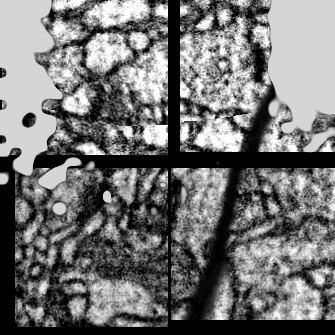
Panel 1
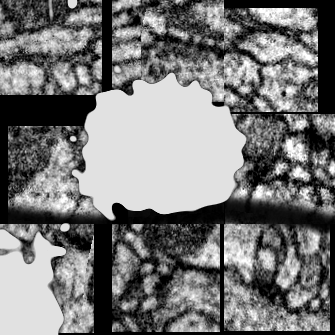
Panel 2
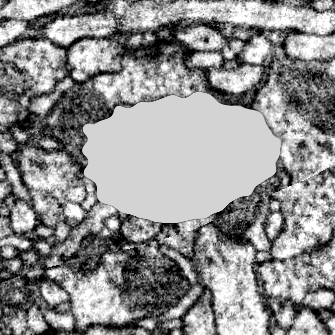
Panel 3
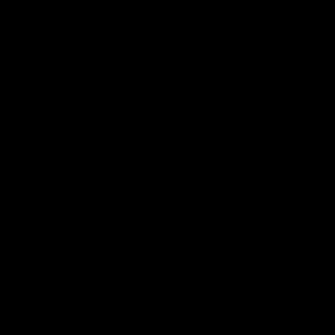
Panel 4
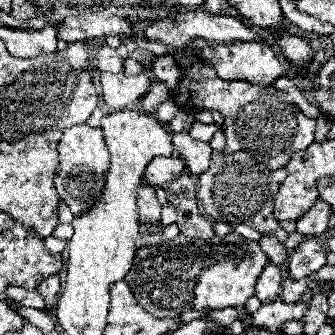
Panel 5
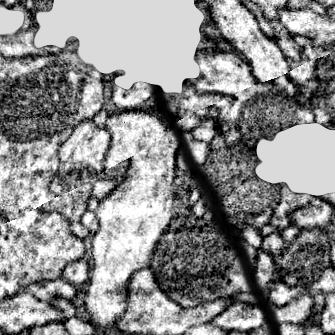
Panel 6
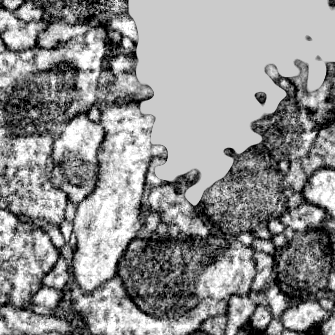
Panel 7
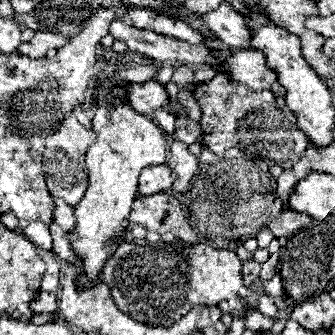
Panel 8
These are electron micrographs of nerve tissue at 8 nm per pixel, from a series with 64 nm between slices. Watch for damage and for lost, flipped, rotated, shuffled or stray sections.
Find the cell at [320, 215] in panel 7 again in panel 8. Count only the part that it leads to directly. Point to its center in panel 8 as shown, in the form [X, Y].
[289, 224]

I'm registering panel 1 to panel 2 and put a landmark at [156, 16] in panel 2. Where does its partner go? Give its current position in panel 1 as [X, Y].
[223, 12]

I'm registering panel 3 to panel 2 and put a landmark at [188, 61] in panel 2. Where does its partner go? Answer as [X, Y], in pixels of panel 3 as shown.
[156, 59]

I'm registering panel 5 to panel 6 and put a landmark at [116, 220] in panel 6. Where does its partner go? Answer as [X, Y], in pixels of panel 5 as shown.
[90, 231]

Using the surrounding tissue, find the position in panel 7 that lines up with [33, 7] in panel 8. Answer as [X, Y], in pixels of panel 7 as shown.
[41, 0]

